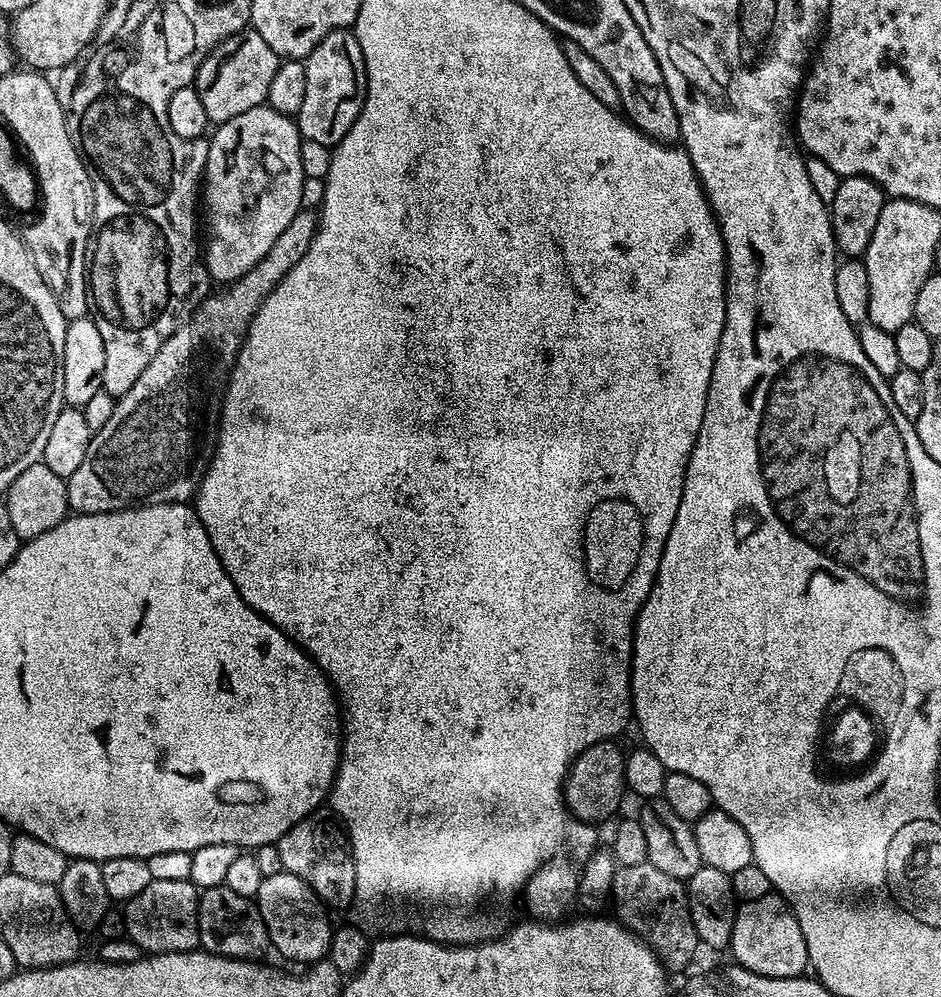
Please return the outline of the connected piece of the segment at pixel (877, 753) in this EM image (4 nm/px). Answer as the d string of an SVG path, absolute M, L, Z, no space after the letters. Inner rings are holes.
M855 690L850 694L840 692L839 698L827 700L825 708L820 711L820 725L812 748L814 770L817 774L822 774L822 779L829 782L843 782L846 778L860 780L860 776L868 776L873 766L880 764L884 751L888 749L889 739L890 724L879 707L869 706Z

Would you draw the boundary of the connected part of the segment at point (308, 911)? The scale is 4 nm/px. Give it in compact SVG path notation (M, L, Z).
M286 871L266 876L262 886L258 886L254 903L262 914L262 922L266 922L269 945L274 952L276 948L278 955L304 966L323 961L329 955L334 924L324 913L325 905L312 893L310 885L302 882L302 878Z

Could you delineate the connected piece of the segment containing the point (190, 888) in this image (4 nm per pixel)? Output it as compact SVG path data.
M153 879L150 886L146 886L138 898L127 901L123 909L122 925L128 931L125 932L127 939L135 942L144 954L197 951L200 948L200 897L191 880L162 882Z

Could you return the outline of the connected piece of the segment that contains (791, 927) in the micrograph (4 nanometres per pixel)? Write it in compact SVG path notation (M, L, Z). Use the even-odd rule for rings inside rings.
M773 894L766 898L758 898L754 902L743 902L736 909L736 921L732 931L732 943L730 953L737 965L750 970L759 976L766 978L794 978L805 975L809 967L808 951L806 950L806 938L802 938L802 926L798 926L796 916L788 906L787 900L779 894Z

